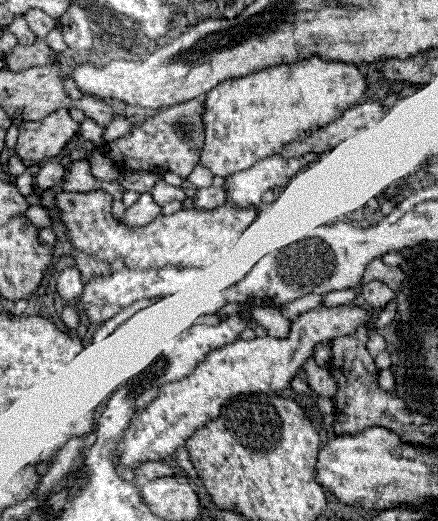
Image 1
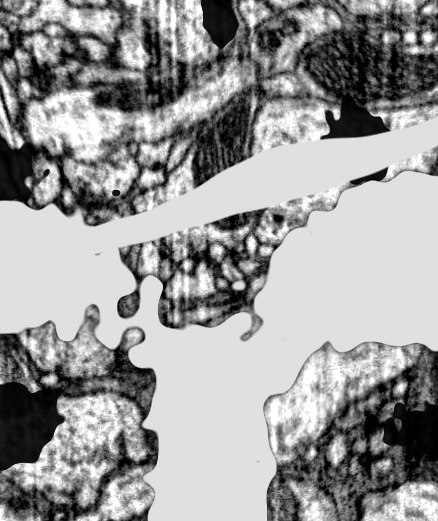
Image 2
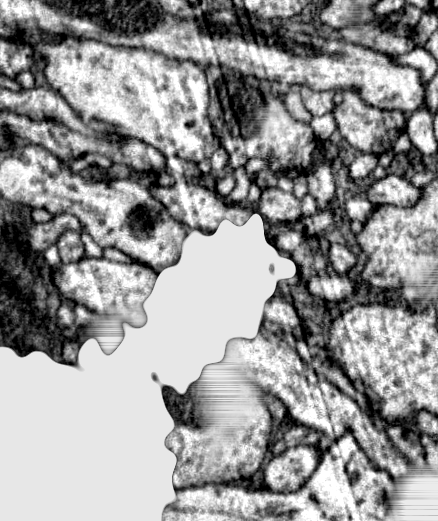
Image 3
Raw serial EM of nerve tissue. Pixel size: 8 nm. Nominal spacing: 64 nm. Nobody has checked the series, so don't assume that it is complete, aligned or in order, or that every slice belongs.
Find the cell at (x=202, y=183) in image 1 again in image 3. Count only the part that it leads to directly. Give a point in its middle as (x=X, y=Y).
(x=218, y=161)

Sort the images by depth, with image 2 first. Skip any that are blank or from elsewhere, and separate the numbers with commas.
2, 3, 1

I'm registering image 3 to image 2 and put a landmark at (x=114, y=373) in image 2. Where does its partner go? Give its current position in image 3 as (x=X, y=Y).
(x=349, y=290)

